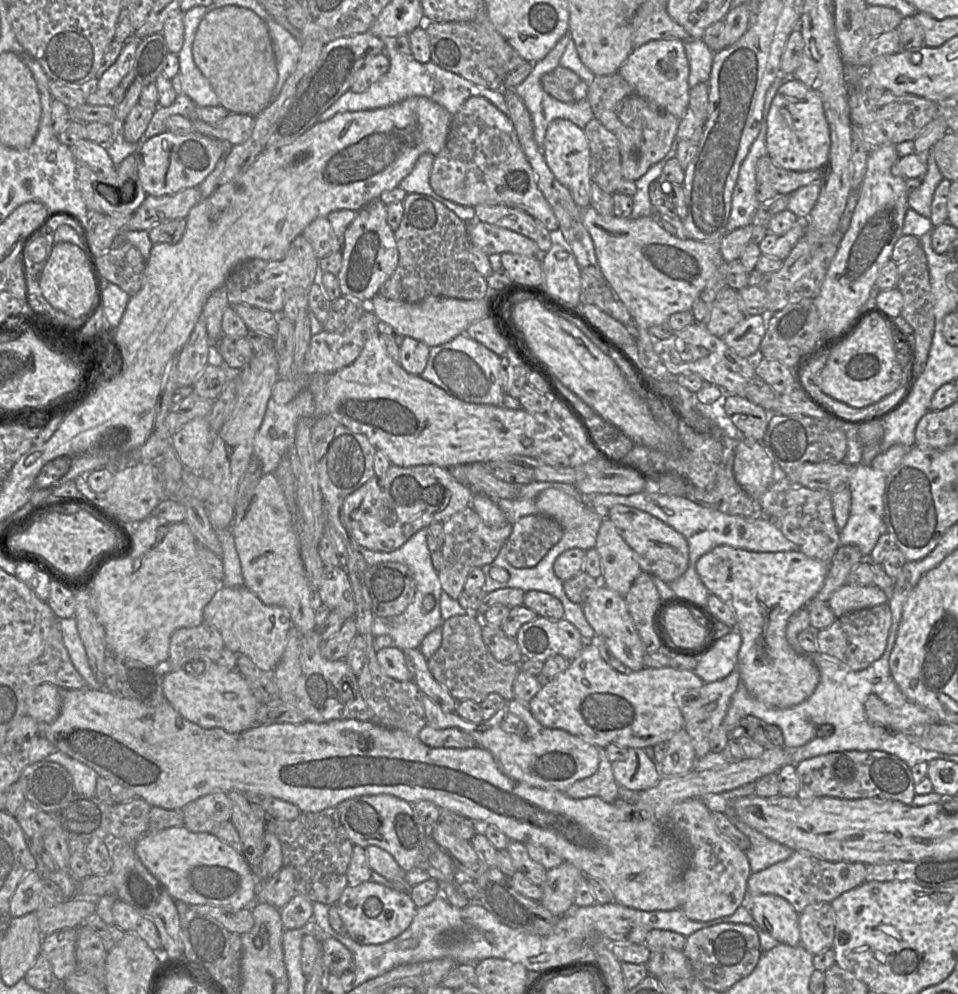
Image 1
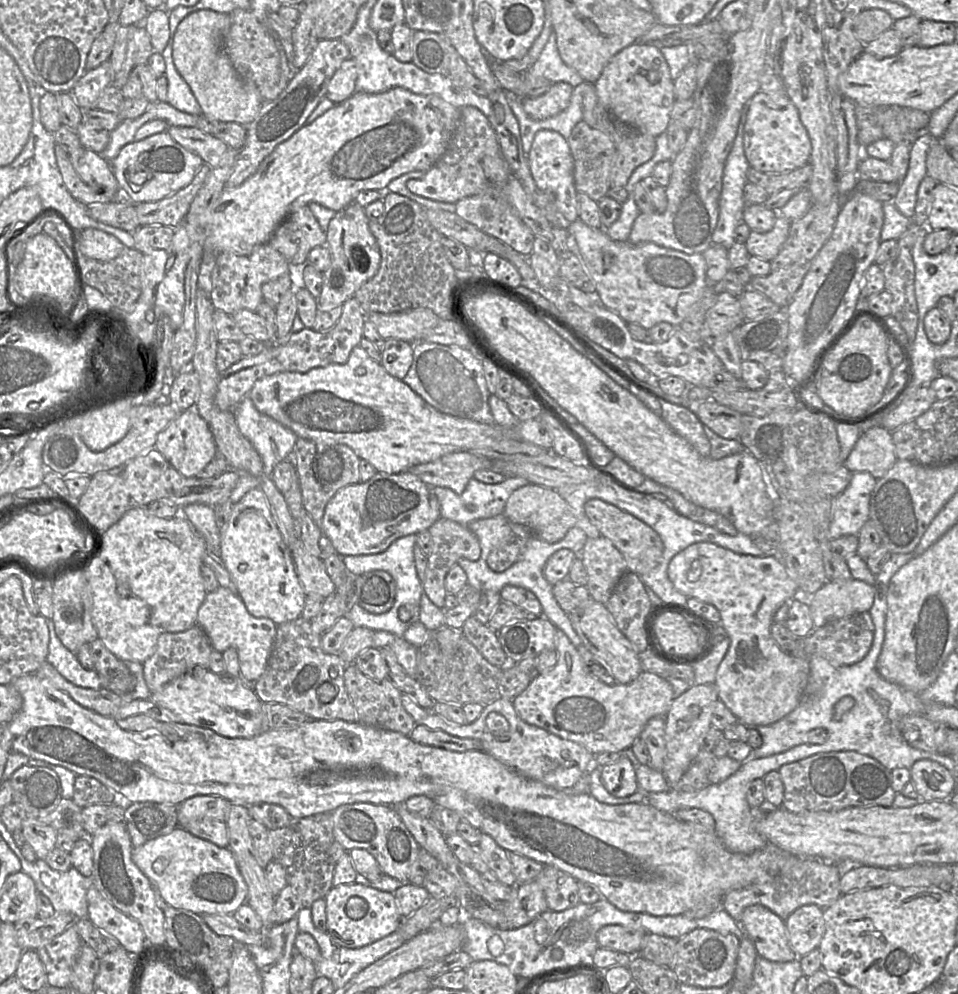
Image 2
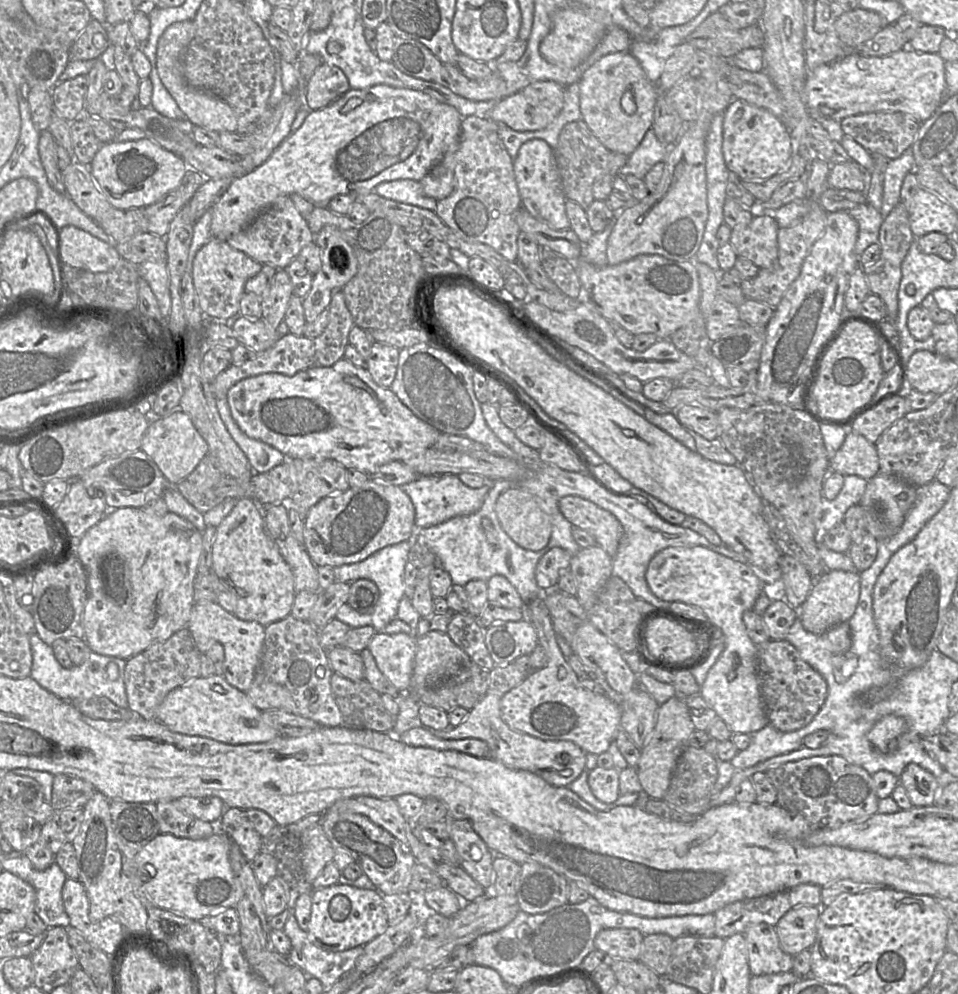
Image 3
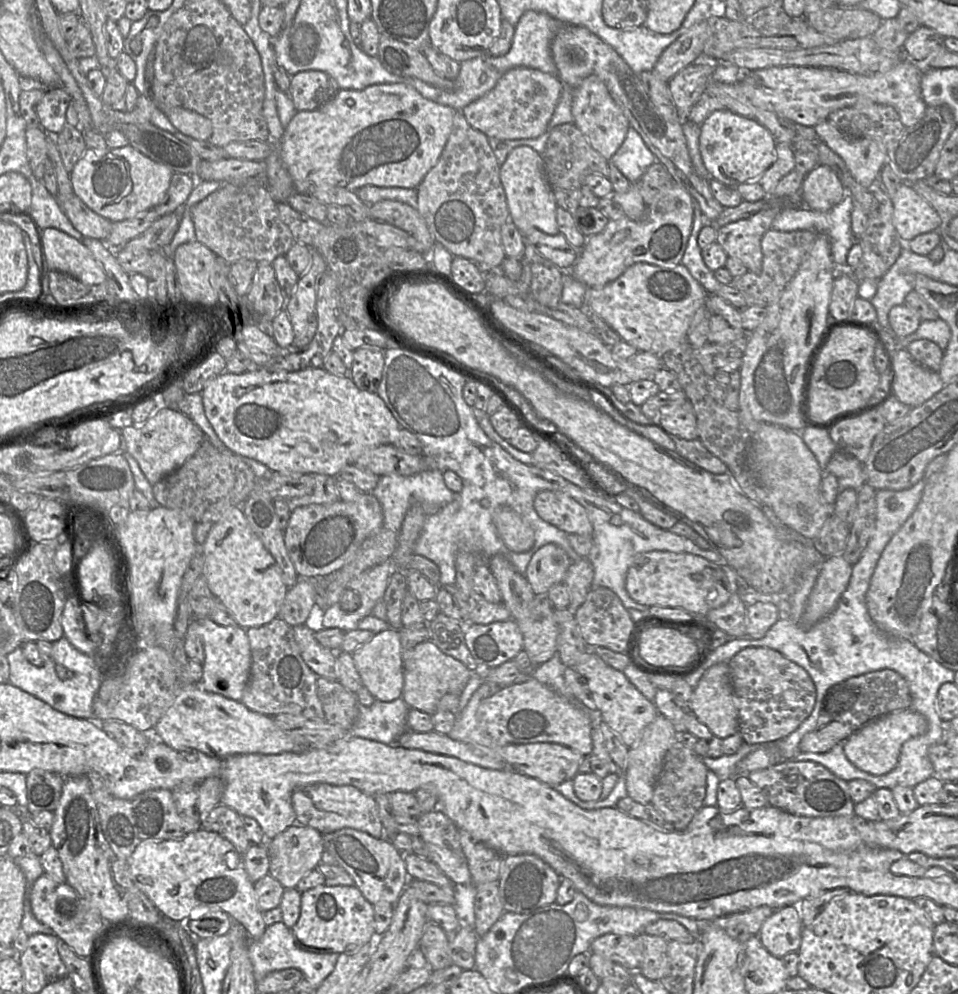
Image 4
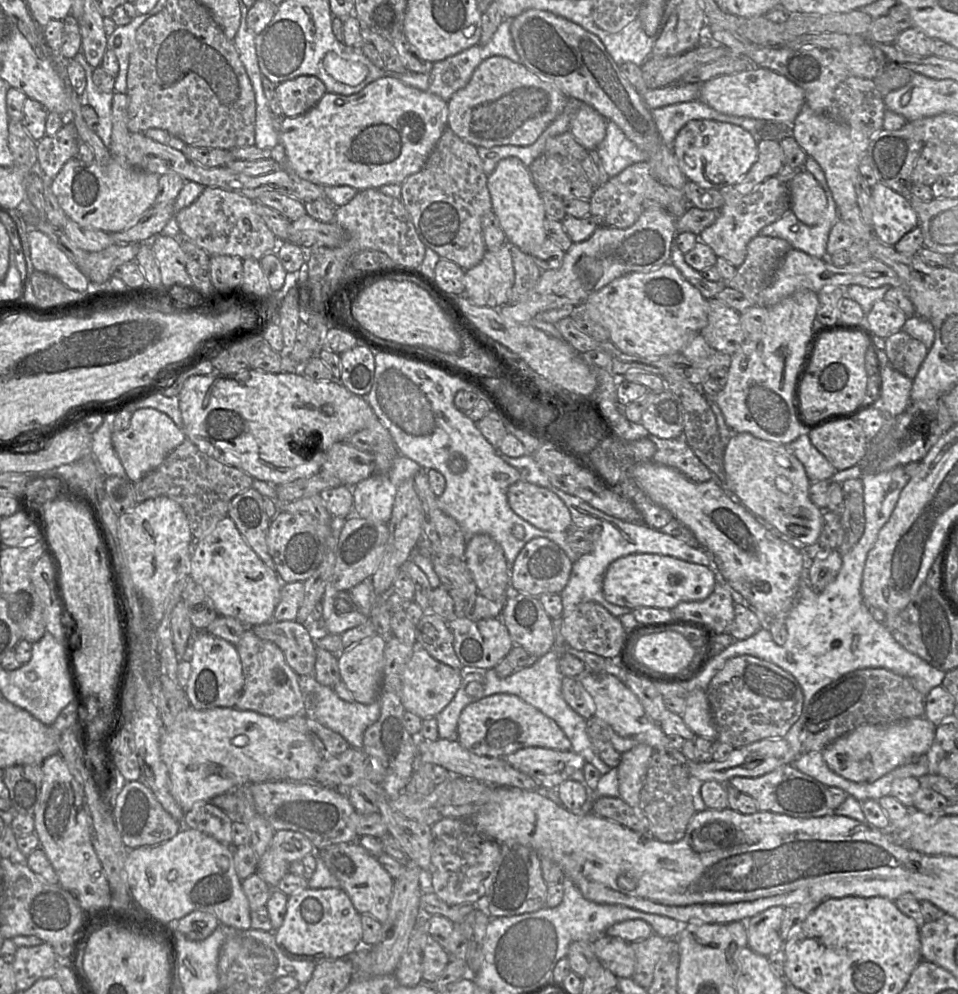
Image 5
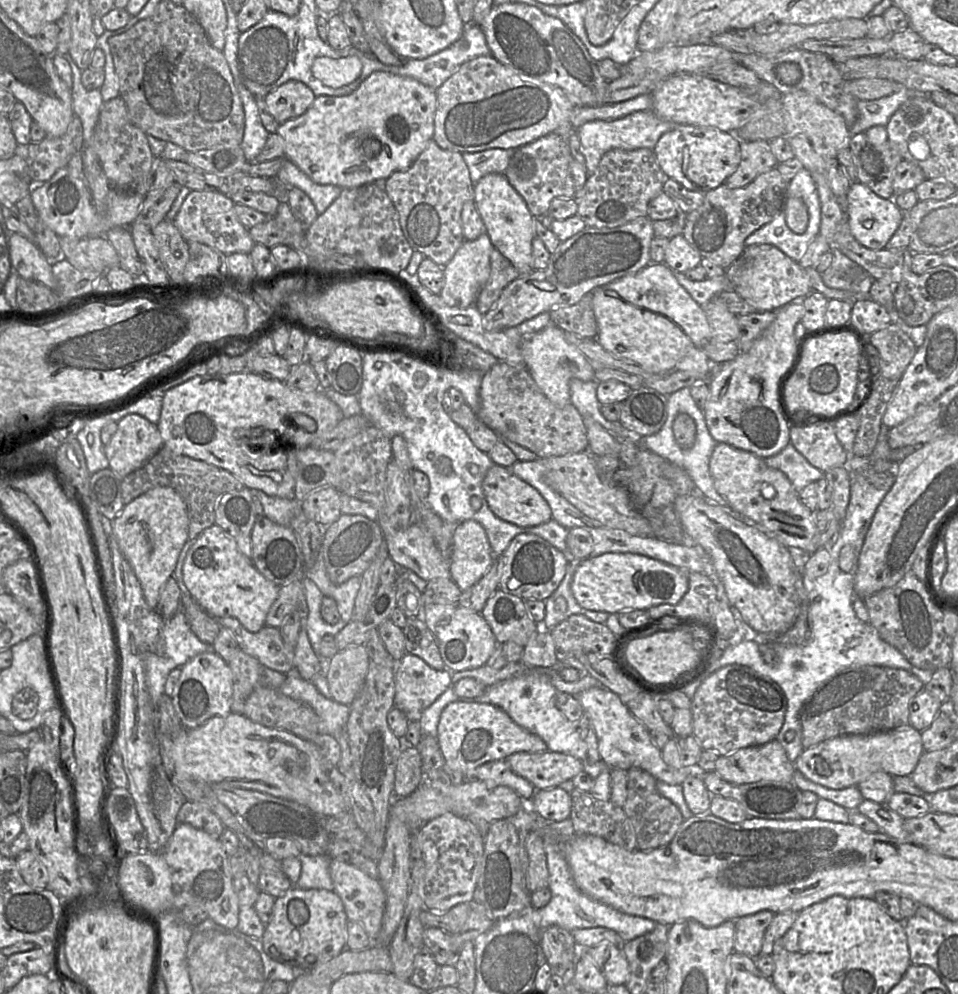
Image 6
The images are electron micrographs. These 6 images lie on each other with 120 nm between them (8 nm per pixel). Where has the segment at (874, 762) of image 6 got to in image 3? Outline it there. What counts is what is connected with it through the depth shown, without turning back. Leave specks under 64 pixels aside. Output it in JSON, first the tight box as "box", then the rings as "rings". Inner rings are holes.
{"box":[867,715,908,753],"rings":[[[886,715],[880,718],[867,734],[872,746],[887,753],[893,749],[894,741],[908,729],[907,721],[897,715]]]}

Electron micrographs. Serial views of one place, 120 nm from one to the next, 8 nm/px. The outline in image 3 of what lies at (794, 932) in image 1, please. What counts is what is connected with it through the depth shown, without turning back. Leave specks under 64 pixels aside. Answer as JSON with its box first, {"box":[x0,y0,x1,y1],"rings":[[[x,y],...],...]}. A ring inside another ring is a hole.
{"box":[743,923,793,975],"rings":[[[766,923],[752,924],[743,934],[751,975],[776,974],[792,970],[793,956],[780,947],[775,926]]]}

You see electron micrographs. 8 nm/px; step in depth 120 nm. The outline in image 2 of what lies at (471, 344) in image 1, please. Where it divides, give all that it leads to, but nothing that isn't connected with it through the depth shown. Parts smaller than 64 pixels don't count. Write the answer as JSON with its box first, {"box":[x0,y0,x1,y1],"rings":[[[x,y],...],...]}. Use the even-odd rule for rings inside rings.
{"box":[402,342,493,425],"rings":[[[429,342],[414,344],[413,360],[402,381],[437,411],[456,418],[493,425],[481,354],[458,346]]]}

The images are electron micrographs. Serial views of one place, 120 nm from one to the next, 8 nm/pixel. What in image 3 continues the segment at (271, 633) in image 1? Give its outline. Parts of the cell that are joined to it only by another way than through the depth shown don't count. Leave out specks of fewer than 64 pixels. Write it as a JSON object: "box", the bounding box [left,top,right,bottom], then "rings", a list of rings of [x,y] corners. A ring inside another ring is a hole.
{"box":[187,601,265,692],"rings":[[[214,601],[195,604],[187,628],[202,654],[205,654],[215,643],[220,643],[223,646],[224,661],[218,675],[224,677],[230,685],[240,691],[247,692],[260,663],[265,638],[265,626],[257,622],[241,620],[235,614],[224,610]]]}

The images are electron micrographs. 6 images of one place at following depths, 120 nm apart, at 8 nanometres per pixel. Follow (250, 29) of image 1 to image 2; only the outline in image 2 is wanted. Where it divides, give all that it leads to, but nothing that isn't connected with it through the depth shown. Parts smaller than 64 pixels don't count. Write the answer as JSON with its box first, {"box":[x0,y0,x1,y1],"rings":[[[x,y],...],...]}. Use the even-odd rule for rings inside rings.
{"box":[172,10,263,126],"rings":[[[200,10],[186,16],[172,37],[172,59],[175,68],[189,85],[201,113],[220,122],[248,126],[256,117],[263,99],[258,89],[245,81],[222,51],[222,39],[231,25],[227,13]]]}

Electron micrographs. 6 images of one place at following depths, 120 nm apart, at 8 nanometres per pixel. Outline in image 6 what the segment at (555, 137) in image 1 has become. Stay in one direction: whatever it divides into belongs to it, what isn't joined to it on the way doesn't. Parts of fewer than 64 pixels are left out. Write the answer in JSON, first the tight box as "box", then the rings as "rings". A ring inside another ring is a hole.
{"box":[473,173,534,276],"rings":[[[491,173],[479,180],[474,186],[473,202],[494,248],[512,263],[520,276],[531,273],[534,217],[523,197],[509,183],[504,173]]]}

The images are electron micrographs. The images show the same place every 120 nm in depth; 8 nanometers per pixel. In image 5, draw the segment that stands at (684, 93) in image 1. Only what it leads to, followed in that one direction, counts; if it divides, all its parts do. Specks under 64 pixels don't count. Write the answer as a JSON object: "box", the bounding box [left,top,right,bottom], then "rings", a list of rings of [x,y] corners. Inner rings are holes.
{"box":[568,103,607,151],"rings":[[[583,103],[574,113],[568,131],[588,151],[595,151],[606,135],[607,122],[592,106]]]}

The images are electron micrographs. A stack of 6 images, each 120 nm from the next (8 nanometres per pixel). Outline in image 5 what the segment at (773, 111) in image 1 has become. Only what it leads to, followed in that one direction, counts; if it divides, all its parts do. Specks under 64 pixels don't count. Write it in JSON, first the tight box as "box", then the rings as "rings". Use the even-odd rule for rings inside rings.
{"box":[671,119,759,189],"rings":[[[711,119],[689,121],[677,133],[671,148],[684,176],[698,186],[721,189],[736,184],[758,158],[759,139],[741,126]]]}

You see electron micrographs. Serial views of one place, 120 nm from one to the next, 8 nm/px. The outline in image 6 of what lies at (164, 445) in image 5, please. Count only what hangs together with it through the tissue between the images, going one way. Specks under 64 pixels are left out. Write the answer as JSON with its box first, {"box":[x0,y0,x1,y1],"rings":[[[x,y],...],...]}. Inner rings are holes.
{"box":[105,414,164,477],"rings":[[[139,414],[126,415],[117,423],[116,432],[105,445],[105,455],[109,468],[125,477],[143,466],[164,443],[157,425]]]}

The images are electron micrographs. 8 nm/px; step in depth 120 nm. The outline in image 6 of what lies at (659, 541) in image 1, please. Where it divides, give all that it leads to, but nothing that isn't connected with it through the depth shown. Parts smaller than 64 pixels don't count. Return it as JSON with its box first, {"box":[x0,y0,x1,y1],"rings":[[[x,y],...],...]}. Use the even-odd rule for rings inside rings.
{"box":[482,464,552,527],"rings":[[[494,464],[487,471],[482,487],[491,511],[506,522],[519,527],[533,527],[552,519],[551,509],[542,495],[508,468]]]}

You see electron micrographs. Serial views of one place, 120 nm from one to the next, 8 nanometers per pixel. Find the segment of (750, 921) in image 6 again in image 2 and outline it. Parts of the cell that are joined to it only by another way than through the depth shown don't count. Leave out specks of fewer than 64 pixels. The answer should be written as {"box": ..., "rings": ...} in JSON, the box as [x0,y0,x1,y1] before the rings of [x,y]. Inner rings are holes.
{"box":[786,904,825,957],"rings":[[[815,904],[798,907],[786,919],[789,944],[797,957],[817,949],[825,932],[823,908]]]}

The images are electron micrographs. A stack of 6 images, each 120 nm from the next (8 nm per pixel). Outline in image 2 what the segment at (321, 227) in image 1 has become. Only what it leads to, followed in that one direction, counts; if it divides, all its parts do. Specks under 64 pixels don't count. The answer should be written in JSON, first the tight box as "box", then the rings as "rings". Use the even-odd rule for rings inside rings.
{"box":[267,206,326,266],"rings":[[[302,206],[275,228],[267,244],[281,253],[290,265],[303,266],[309,252],[326,242],[326,232],[308,206]]]}

